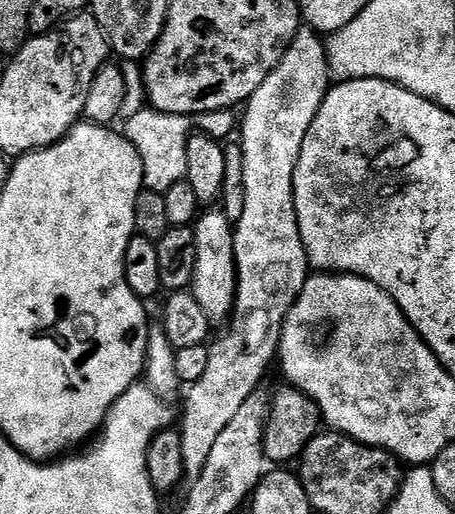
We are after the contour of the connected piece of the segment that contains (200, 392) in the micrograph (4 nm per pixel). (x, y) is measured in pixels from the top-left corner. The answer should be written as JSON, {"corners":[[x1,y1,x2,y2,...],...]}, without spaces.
{"corners":[[305,27,298,32,291,47,283,55,279,67,263,79,263,87,251,95,244,106,243,116,239,121,239,144,243,151,243,183,245,198,243,199,243,219,235,223,233,246,235,247,235,263,237,264,237,298,233,304,233,315,227,322,225,334,209,345,211,359,207,363,207,371,199,383,188,386,185,397,185,414,181,417,179,432,183,447,183,471,190,482,197,481,207,467,207,459,222,433,223,427,235,419,239,407,247,403,251,394,258,392,261,380,269,369,269,364,276,362,281,347,281,332,286,315,305,286,305,280,311,275,309,256,303,247,303,239,299,235,299,223,293,198,293,180,295,167,299,163,299,155,303,147,303,139,307,139,307,131,311,131,311,123,315,123,315,115,319,115,319,107,325,102,325,95,331,88,329,71,329,54,324,40,314,30]]}

